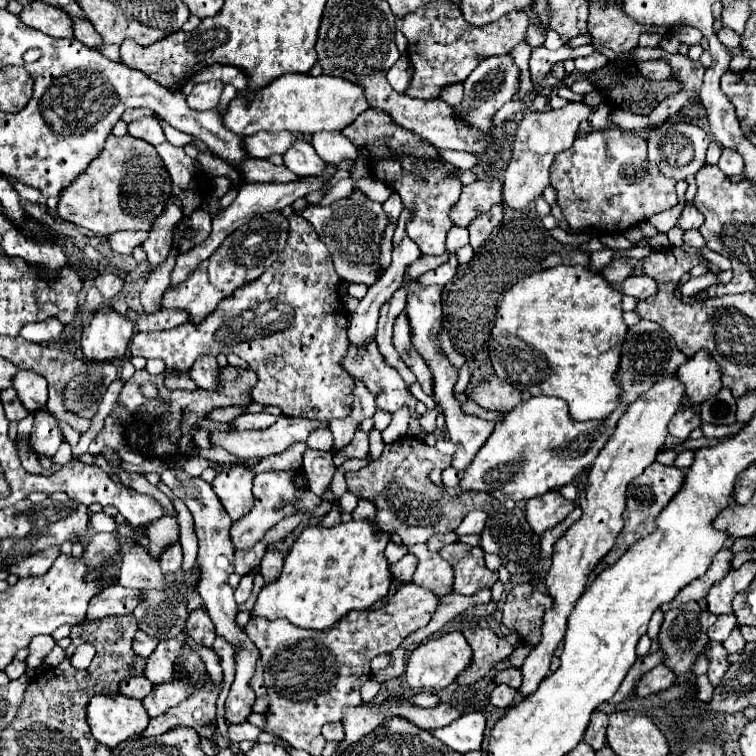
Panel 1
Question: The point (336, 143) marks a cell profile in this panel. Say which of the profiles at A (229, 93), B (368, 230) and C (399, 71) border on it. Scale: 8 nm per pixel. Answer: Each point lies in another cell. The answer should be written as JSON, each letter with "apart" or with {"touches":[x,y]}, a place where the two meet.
{"A":"apart","B":"apart","C":"apart"}

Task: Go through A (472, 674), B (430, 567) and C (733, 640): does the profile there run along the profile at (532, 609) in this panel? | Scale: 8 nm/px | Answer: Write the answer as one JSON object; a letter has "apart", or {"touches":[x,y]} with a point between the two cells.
{"A":{"touches":[519,633]},"B":"apart","C":"apart"}

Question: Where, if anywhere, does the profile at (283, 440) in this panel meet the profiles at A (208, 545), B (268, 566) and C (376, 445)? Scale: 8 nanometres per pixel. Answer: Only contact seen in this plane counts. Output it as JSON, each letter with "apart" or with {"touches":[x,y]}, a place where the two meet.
{"A":"apart","B":"apart","C":"apart"}

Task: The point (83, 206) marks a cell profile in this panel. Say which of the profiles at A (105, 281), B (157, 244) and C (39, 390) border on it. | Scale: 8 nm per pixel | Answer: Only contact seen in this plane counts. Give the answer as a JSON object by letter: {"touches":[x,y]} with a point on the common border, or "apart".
{"A":"apart","B":{"touches":[159,214]},"C":"apart"}

